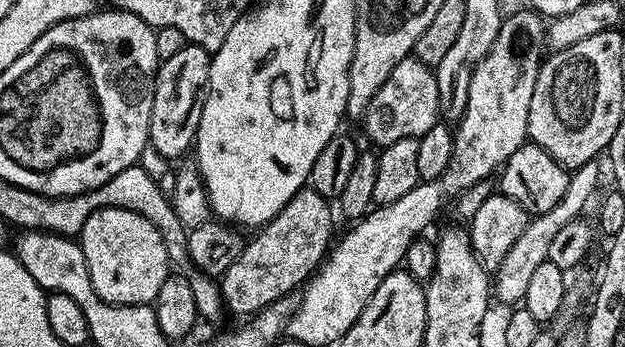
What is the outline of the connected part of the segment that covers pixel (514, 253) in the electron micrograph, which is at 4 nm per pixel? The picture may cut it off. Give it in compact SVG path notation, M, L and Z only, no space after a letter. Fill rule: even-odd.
M598 160L590 161L582 165L580 169L574 170L569 179L569 187L565 189L565 195L561 197L561 203L550 209L548 213L540 213L532 216L527 222L525 231L521 231L521 239L513 243L509 249L509 255L499 264L499 268L493 273L493 293L496 298L500 297L508 307L515 307L520 304L525 295L527 284L534 274L535 268L545 263L549 255L549 246L552 240L570 220L577 220L584 216L583 208L591 201L595 188L599 185L599 164Z

